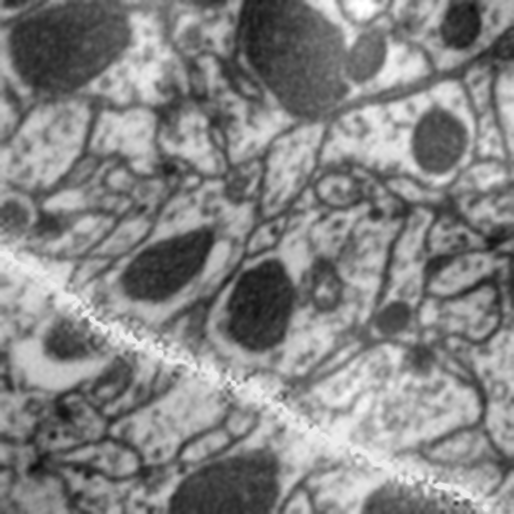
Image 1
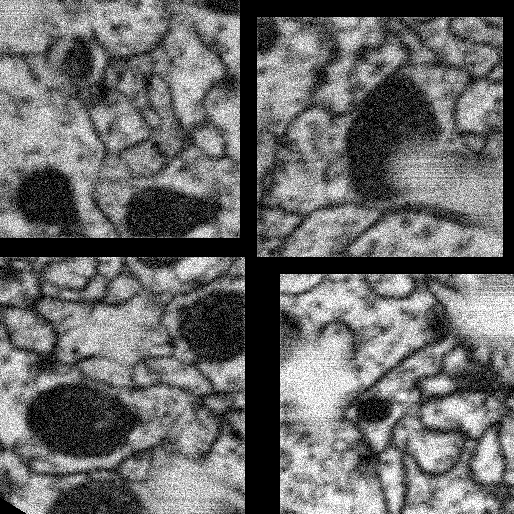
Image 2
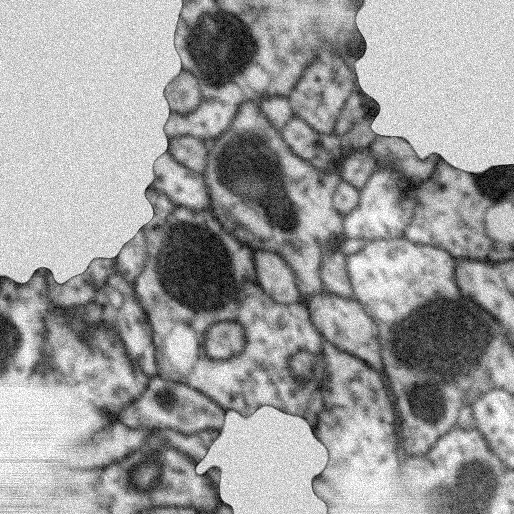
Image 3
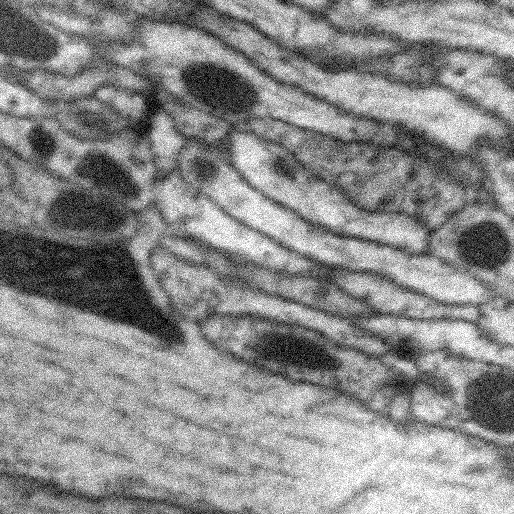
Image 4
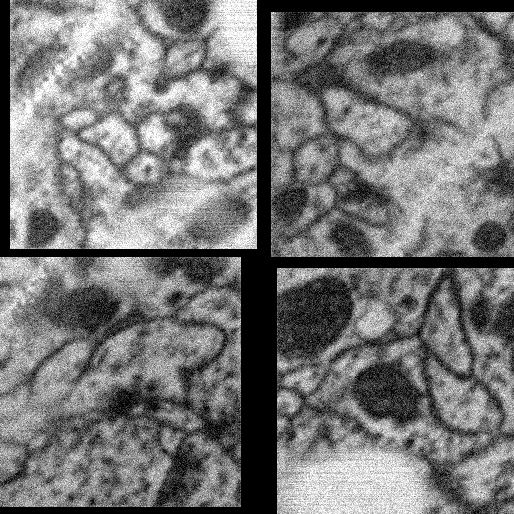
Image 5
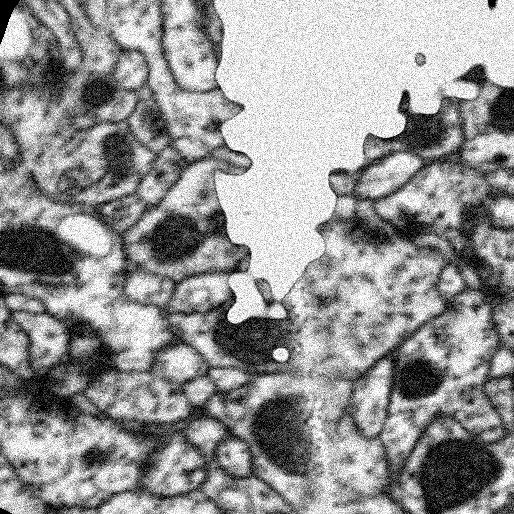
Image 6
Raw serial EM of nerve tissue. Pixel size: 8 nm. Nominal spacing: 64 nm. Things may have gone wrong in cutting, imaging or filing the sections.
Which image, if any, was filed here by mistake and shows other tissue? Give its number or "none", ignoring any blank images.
4

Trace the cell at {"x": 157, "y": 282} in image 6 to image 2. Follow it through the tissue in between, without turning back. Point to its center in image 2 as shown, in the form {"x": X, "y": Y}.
{"x": 121, "y": 290}

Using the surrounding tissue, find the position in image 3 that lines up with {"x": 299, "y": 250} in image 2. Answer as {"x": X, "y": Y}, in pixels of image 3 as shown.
{"x": 314, "y": 301}

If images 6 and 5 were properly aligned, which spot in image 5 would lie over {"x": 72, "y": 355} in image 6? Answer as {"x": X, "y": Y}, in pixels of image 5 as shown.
{"x": 149, "y": 144}

